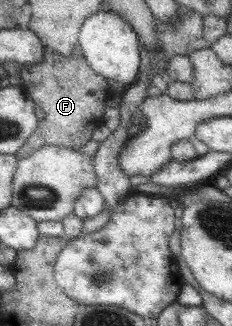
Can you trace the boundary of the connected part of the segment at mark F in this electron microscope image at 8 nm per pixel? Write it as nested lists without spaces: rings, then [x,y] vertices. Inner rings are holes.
[[[78,45],[68,57],[64,57],[50,48],[44,48],[42,60],[35,64],[19,65],[22,89],[31,97],[35,105],[44,112],[43,119],[38,122],[34,131],[26,138],[24,145],[16,153],[17,159],[28,156],[34,150],[45,145],[79,148],[91,139],[92,131],[102,123],[102,113],[106,100],[111,94],[106,78],[94,73],[86,63]]]

